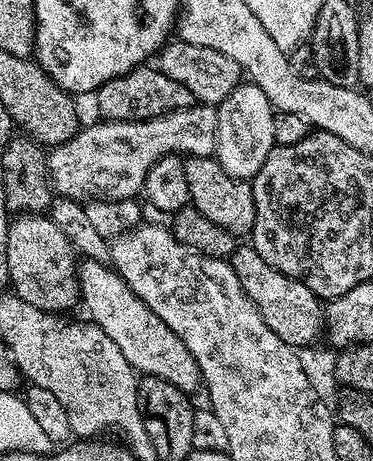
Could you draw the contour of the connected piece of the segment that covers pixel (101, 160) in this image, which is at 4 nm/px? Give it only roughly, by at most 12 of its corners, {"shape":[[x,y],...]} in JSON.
{"shape":[[194,103],[81,127],[48,152],[71,200],[130,200],[164,156],[210,156],[218,114]]}

